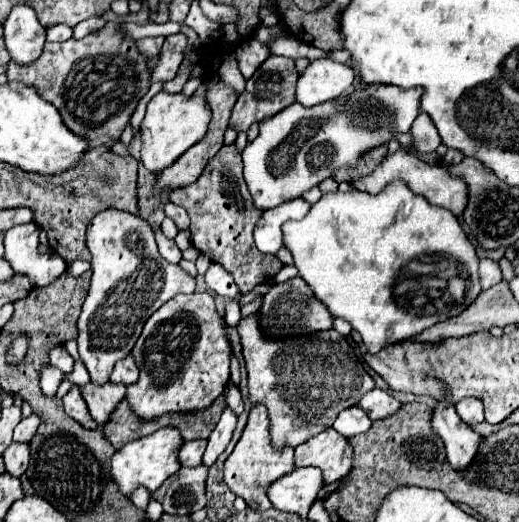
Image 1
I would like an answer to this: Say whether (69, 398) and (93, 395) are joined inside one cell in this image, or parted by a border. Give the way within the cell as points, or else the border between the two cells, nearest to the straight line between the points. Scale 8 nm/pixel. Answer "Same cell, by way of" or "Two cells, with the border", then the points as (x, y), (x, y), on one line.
Two cells, with the border (80, 387), (80, 393), (83, 395), (83, 400), (87, 403), (88, 413), (92, 414), (93, 420), (97, 422), (97, 429)

